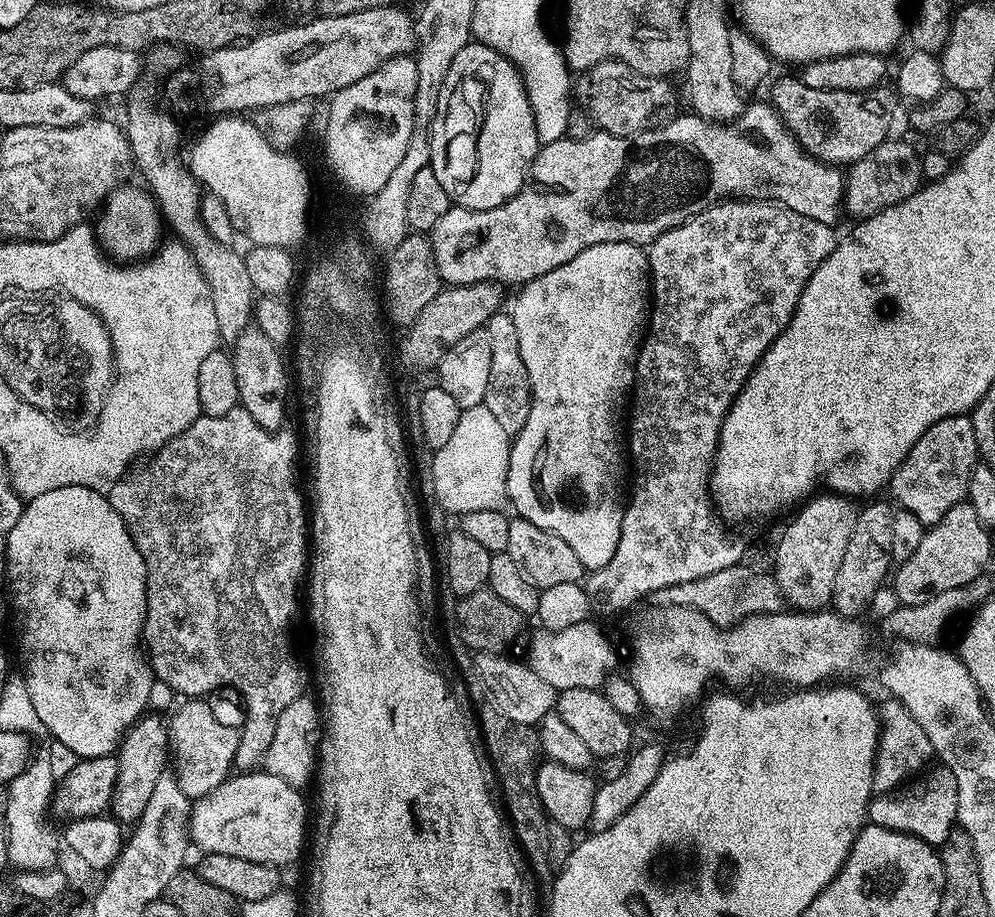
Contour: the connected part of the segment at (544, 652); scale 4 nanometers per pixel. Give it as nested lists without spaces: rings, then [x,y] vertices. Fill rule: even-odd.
[[[586,619],[558,632],[537,630],[528,644],[527,667],[532,668],[538,678],[554,686],[557,693],[583,688],[603,689],[606,681],[615,673],[612,671],[616,668],[616,648],[611,638],[592,623],[591,619]]]

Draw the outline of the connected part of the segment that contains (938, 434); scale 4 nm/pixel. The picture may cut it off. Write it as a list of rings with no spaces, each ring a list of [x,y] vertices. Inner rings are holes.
[[[954,415],[935,423],[914,444],[892,475],[890,492],[926,528],[941,521],[947,510],[967,499],[969,478],[978,462],[977,438],[969,415]]]

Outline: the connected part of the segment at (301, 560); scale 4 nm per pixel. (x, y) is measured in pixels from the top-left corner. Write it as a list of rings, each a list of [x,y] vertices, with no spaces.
[[[238,406],[234,410],[230,410],[230,414],[222,414],[221,416],[206,416],[201,414],[189,428],[182,430],[182,434],[170,438],[170,442],[166,442],[156,452],[151,453],[148,462],[149,464],[145,468],[137,467],[135,470],[129,471],[128,475],[119,480],[106,494],[108,501],[114,506],[114,510],[118,510],[122,522],[128,528],[130,538],[138,546],[138,550],[142,554],[142,558],[146,564],[146,598],[148,599],[148,609],[146,610],[146,618],[144,619],[144,639],[142,643],[146,649],[148,663],[152,665],[155,679],[159,683],[161,680],[166,687],[173,688],[180,695],[180,698],[204,698],[219,688],[233,688],[234,690],[238,690],[244,699],[244,709],[248,711],[248,717],[244,720],[244,728],[246,730],[240,732],[235,767],[240,772],[250,772],[259,769],[265,754],[270,750],[270,742],[274,742],[274,726],[278,722],[282,710],[286,710],[286,706],[290,706],[290,702],[294,702],[298,697],[305,695],[306,692],[306,688],[304,688],[304,664],[296,657],[296,648],[292,645],[292,619],[296,616],[296,595],[299,592],[301,595],[302,584],[300,588],[300,579],[303,576],[305,579],[306,565],[310,560],[310,524],[306,519],[306,504],[304,508],[304,500],[300,497],[299,490],[296,489],[296,440],[288,433],[288,430],[268,432],[262,426],[258,426],[258,422],[254,422],[254,418],[250,418],[250,414],[245,408]]]

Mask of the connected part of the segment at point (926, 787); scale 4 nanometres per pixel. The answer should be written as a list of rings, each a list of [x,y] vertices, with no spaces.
[[[936,766],[933,772],[927,772],[905,783],[899,790],[873,795],[868,805],[868,820],[878,826],[886,826],[886,830],[916,836],[933,846],[943,844],[957,827],[958,783],[952,771],[943,766]]]

